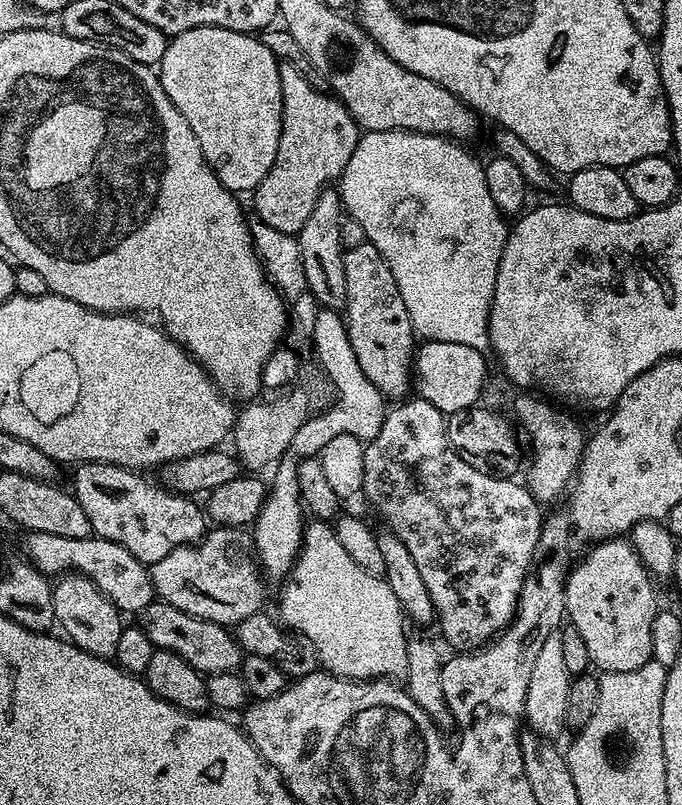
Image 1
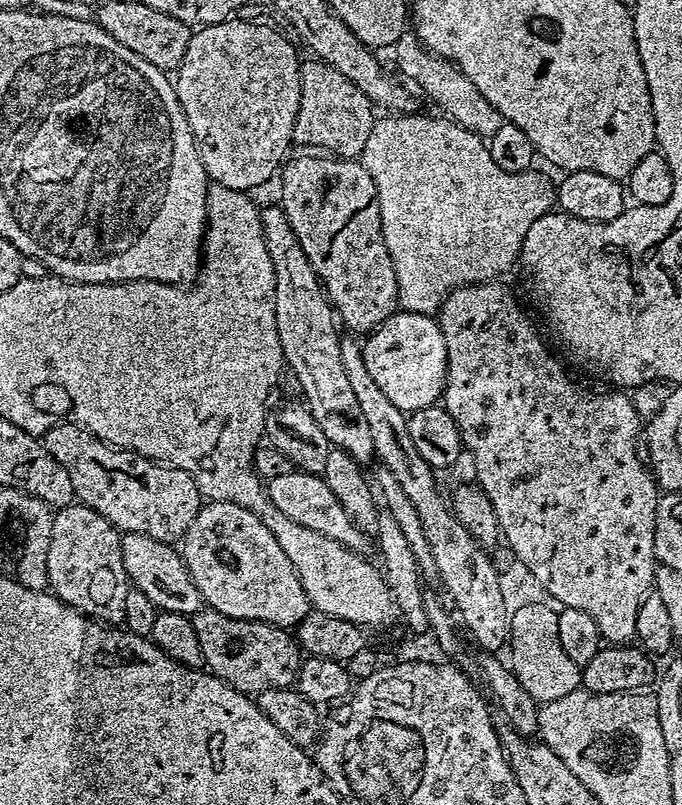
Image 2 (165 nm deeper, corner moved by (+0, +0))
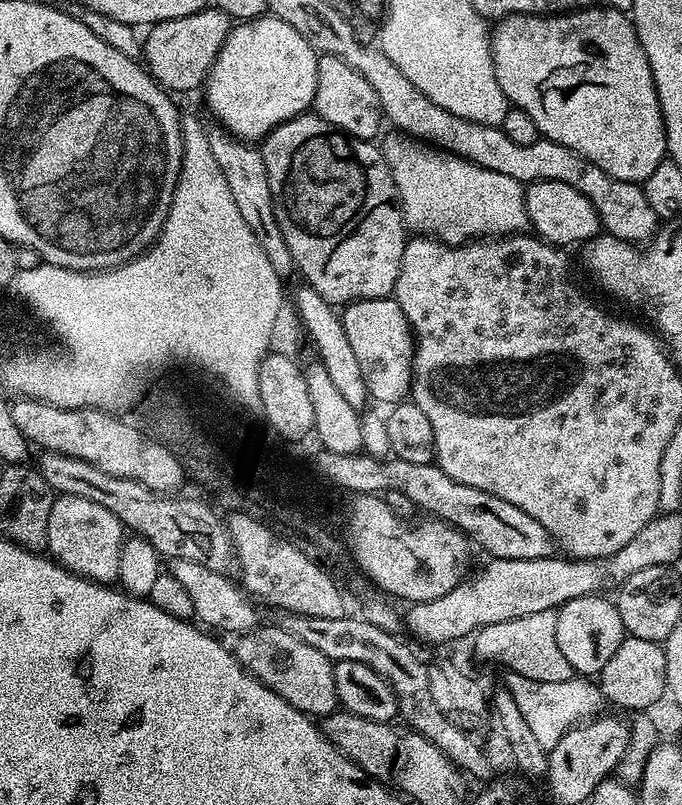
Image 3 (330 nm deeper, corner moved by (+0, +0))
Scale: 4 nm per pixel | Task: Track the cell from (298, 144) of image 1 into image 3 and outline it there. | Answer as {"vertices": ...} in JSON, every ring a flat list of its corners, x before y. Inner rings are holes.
{"vertices":[[320,54,316,57,316,93,312,99,312,108,315,115,360,140,372,140,376,135,381,135,382,113,378,94,374,94,370,82,366,82,366,78,358,74,358,70,354,70,337,56]]}

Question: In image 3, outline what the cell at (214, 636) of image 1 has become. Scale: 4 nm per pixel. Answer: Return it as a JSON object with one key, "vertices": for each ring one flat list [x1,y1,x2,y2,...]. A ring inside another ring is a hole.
{"vertices":[[257,626,250,629,249,632,239,633,235,640,234,655,236,661,255,680,262,682,270,690,274,690,274,694,282,697,287,704,313,718,323,718,337,711,338,701,334,690,333,661,328,660,326,654,314,650,314,646,306,646,306,642,302,642,302,638,294,638,294,634,286,634,286,630,282,630,279,626,272,626,272,628]]}

